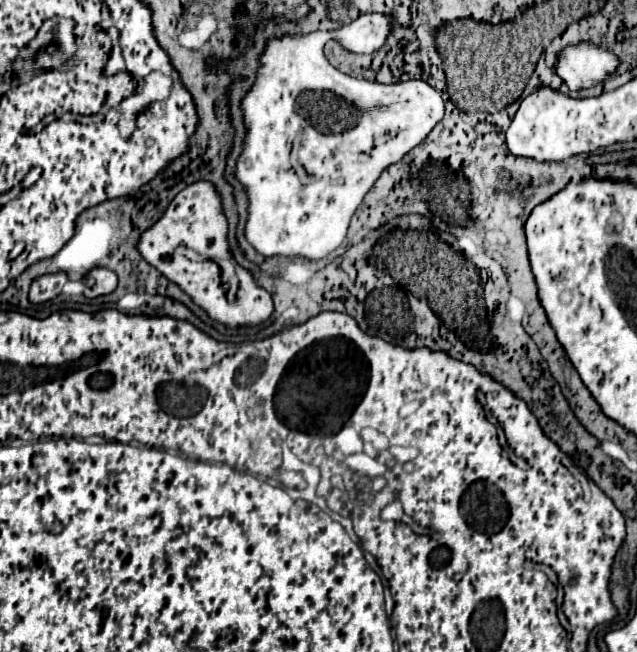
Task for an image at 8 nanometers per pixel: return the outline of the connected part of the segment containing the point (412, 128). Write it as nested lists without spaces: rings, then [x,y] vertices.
[[[310,32],[310,34],[282,34],[282,36],[270,36],[264,44],[264,50],[260,54],[260,62],[258,62],[258,74],[256,80],[252,84],[252,88],[244,94],[242,102],[240,102],[240,110],[244,114],[244,128],[246,128],[246,136],[242,142],[242,154],[238,156],[236,162],[236,180],[244,186],[244,192],[248,194],[248,216],[246,216],[246,226],[244,226],[244,236],[246,242],[264,258],[274,258],[274,256],[286,256],[286,258],[306,258],[308,262],[318,262],[322,258],[326,258],[330,252],[334,252],[342,240],[346,238],[346,228],[348,222],[352,218],[352,214],[356,212],[356,208],[360,206],[362,198],[366,196],[366,192],[374,186],[374,182],[378,180],[378,176],[382,174],[384,168],[388,168],[390,164],[402,160],[404,154],[408,154],[414,146],[418,146],[428,134],[430,130],[442,120],[444,116],[444,100],[442,96],[424,80],[408,80],[408,82],[396,82],[396,84],[378,84],[378,82],[370,82],[370,80],[358,80],[358,78],[350,78],[348,74],[336,70],[324,56],[324,44],[332,38],[330,32]]]

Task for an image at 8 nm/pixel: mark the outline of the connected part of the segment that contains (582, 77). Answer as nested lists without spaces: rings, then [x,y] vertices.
[[[578,42],[564,46],[556,54],[556,64],[552,70],[572,92],[578,92],[604,82],[616,74],[618,66],[620,60],[612,50],[592,42]]]

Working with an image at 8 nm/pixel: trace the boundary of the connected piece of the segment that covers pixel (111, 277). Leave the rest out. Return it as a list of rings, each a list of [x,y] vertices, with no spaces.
[[[96,268],[94,274],[96,274],[98,270],[102,270],[102,272],[100,272],[98,276],[94,276],[94,278],[96,278],[96,284],[94,284],[94,292],[96,292],[96,296],[112,294],[112,292],[116,290],[116,274],[110,272],[110,270],[104,270],[104,268]]]

